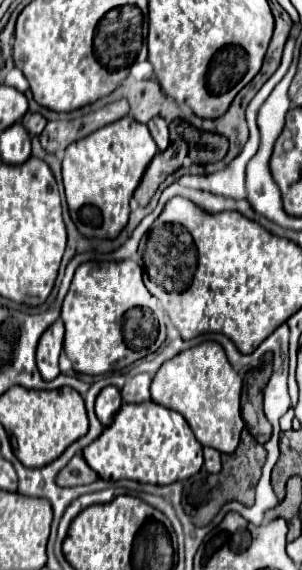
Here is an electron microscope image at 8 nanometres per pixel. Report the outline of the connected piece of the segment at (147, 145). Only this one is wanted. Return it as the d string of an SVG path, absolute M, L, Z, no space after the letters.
M122 117L68 145L62 159L62 177L70 217L82 235L96 239L118 237L128 223L130 197L156 151L158 147L148 127L134 117Z

